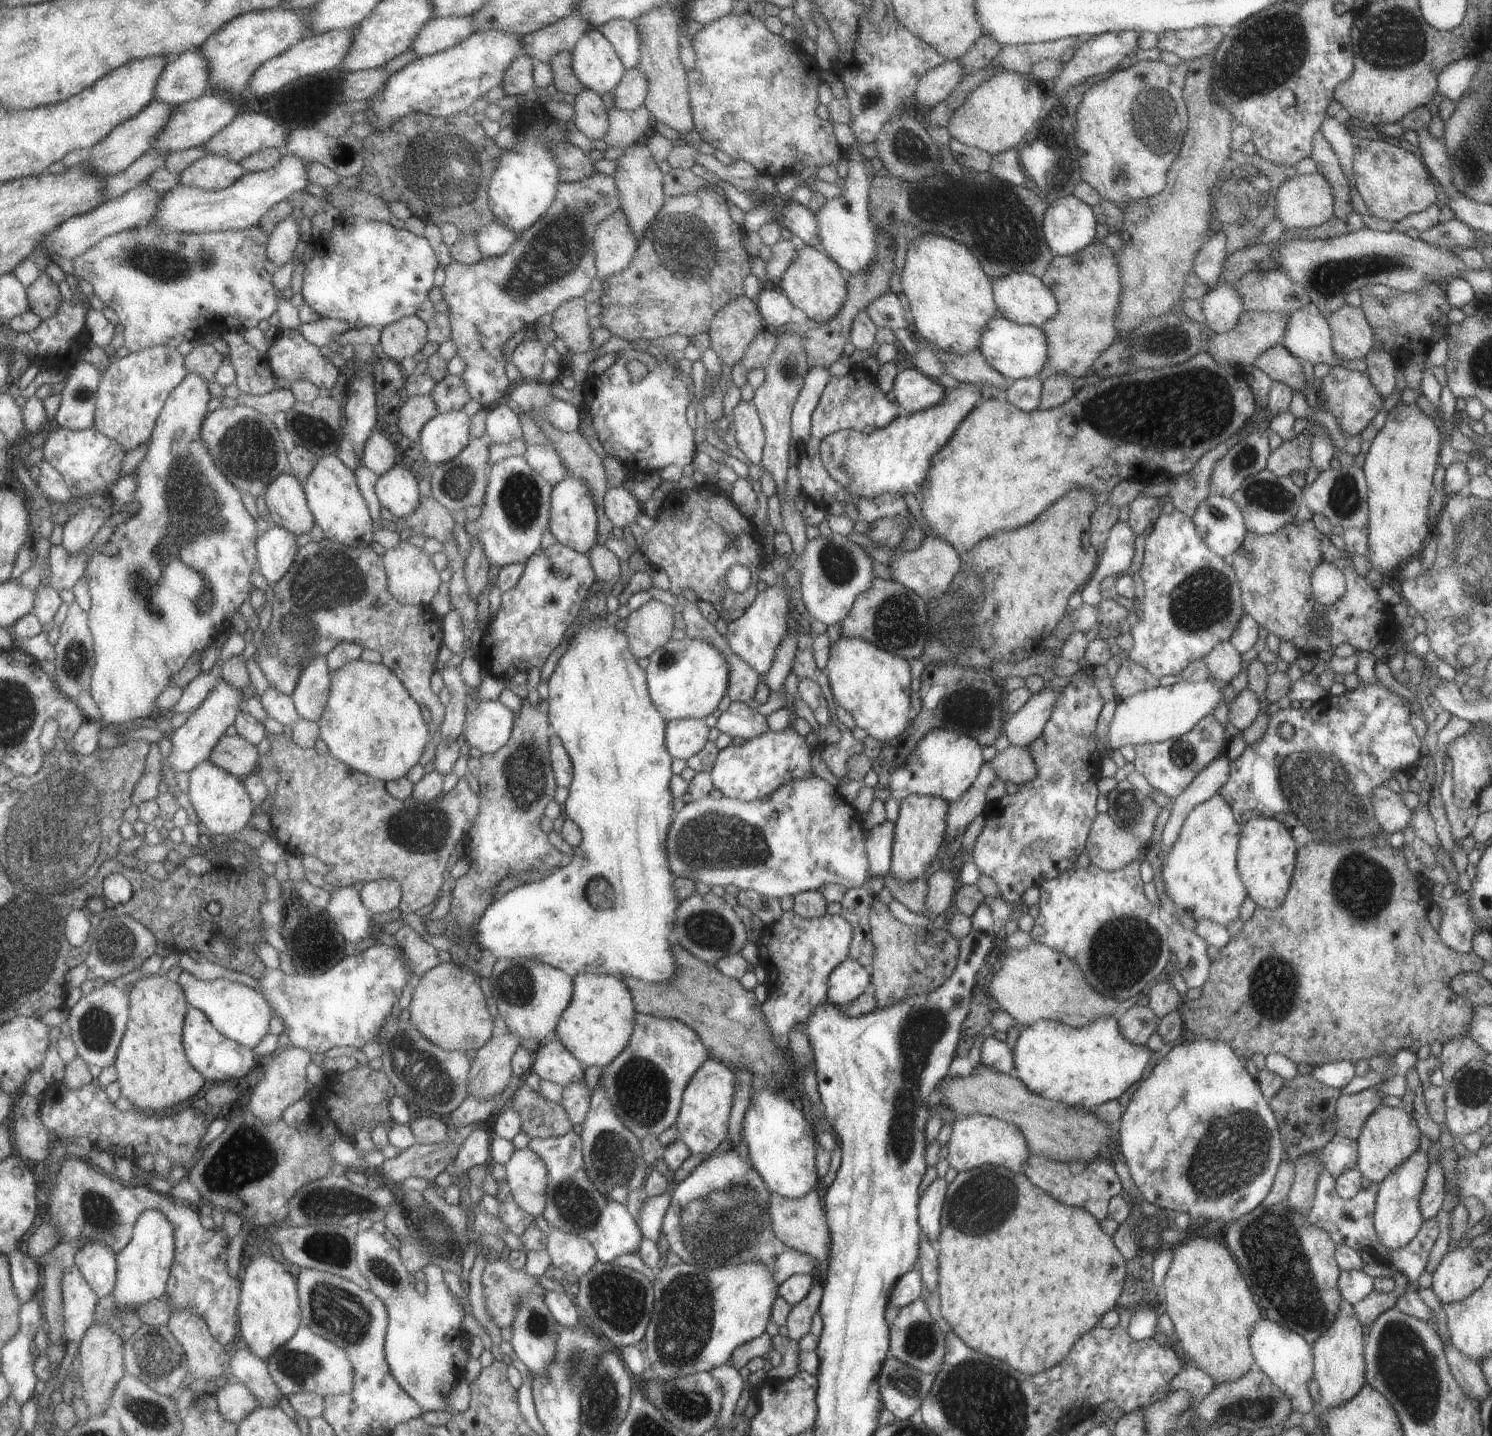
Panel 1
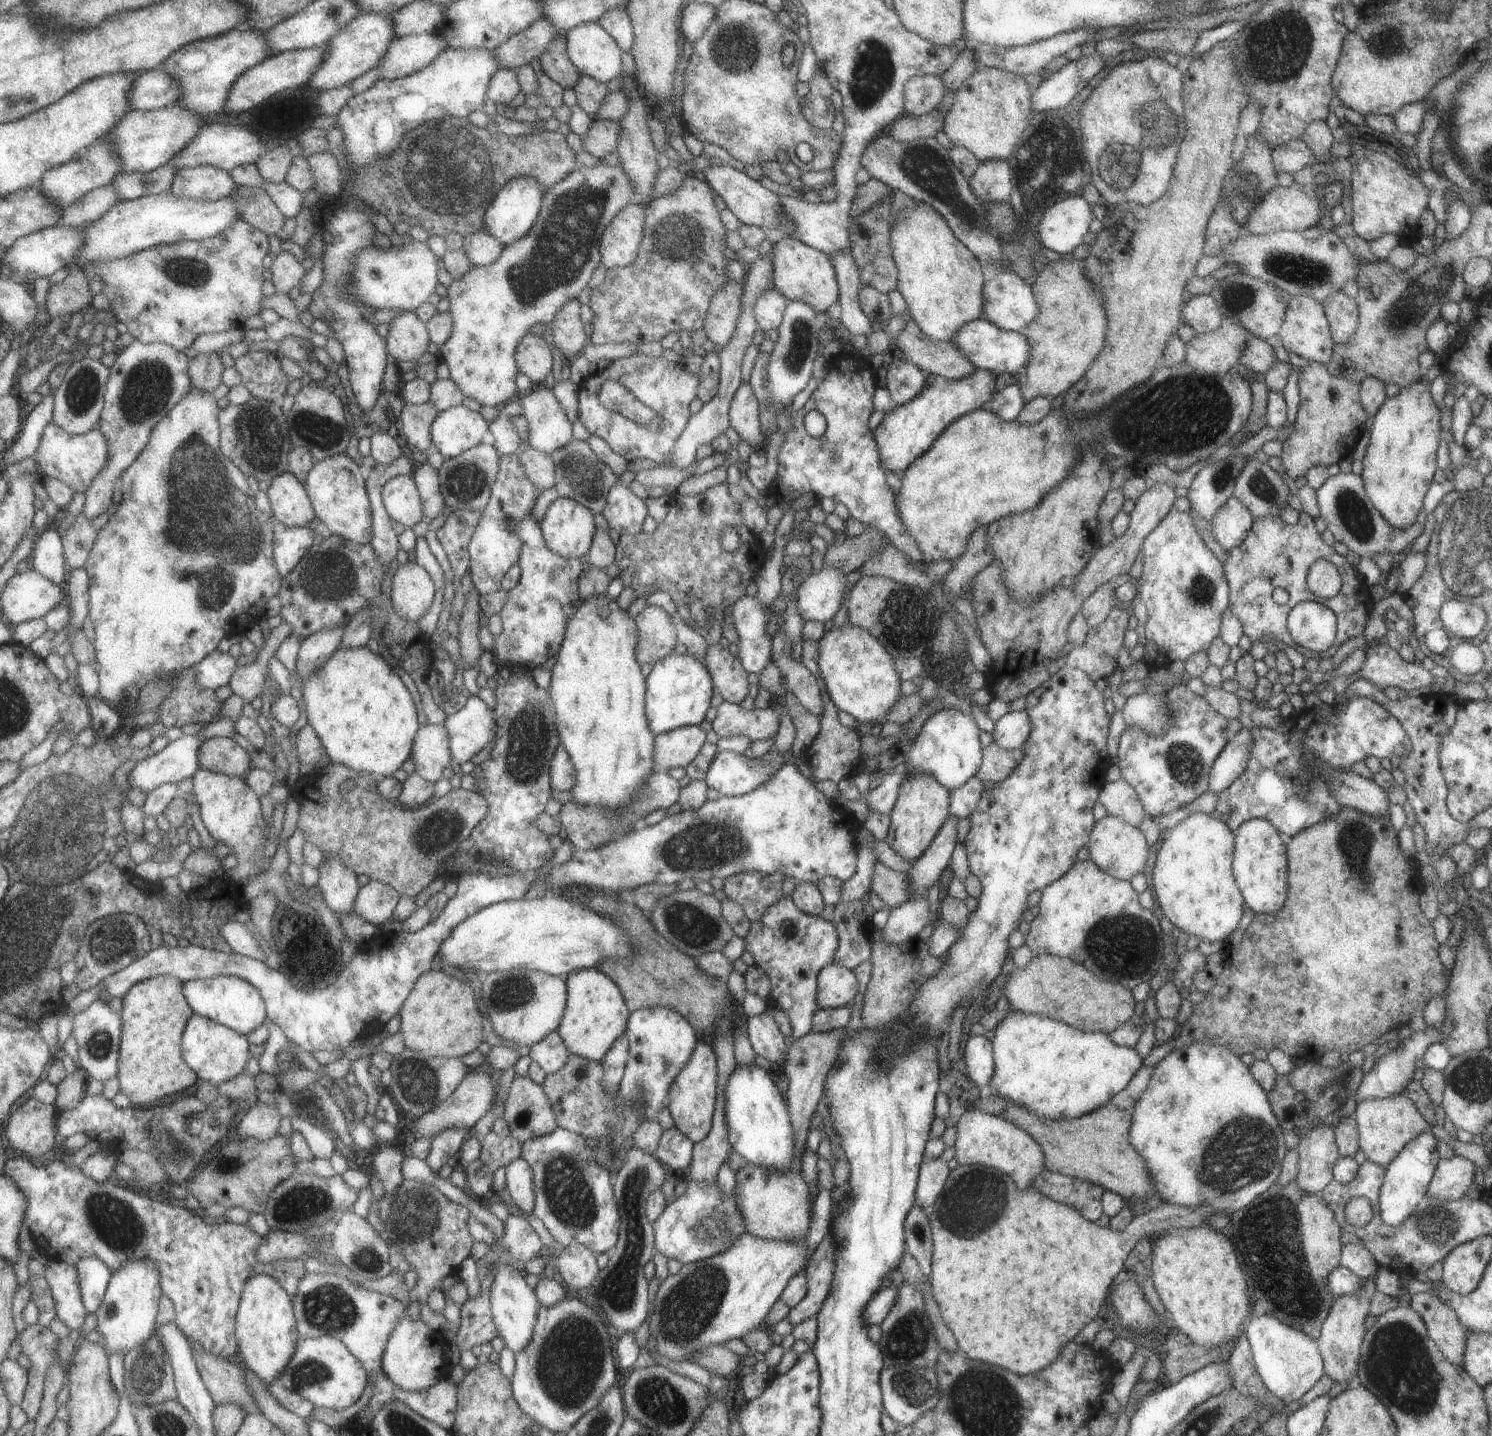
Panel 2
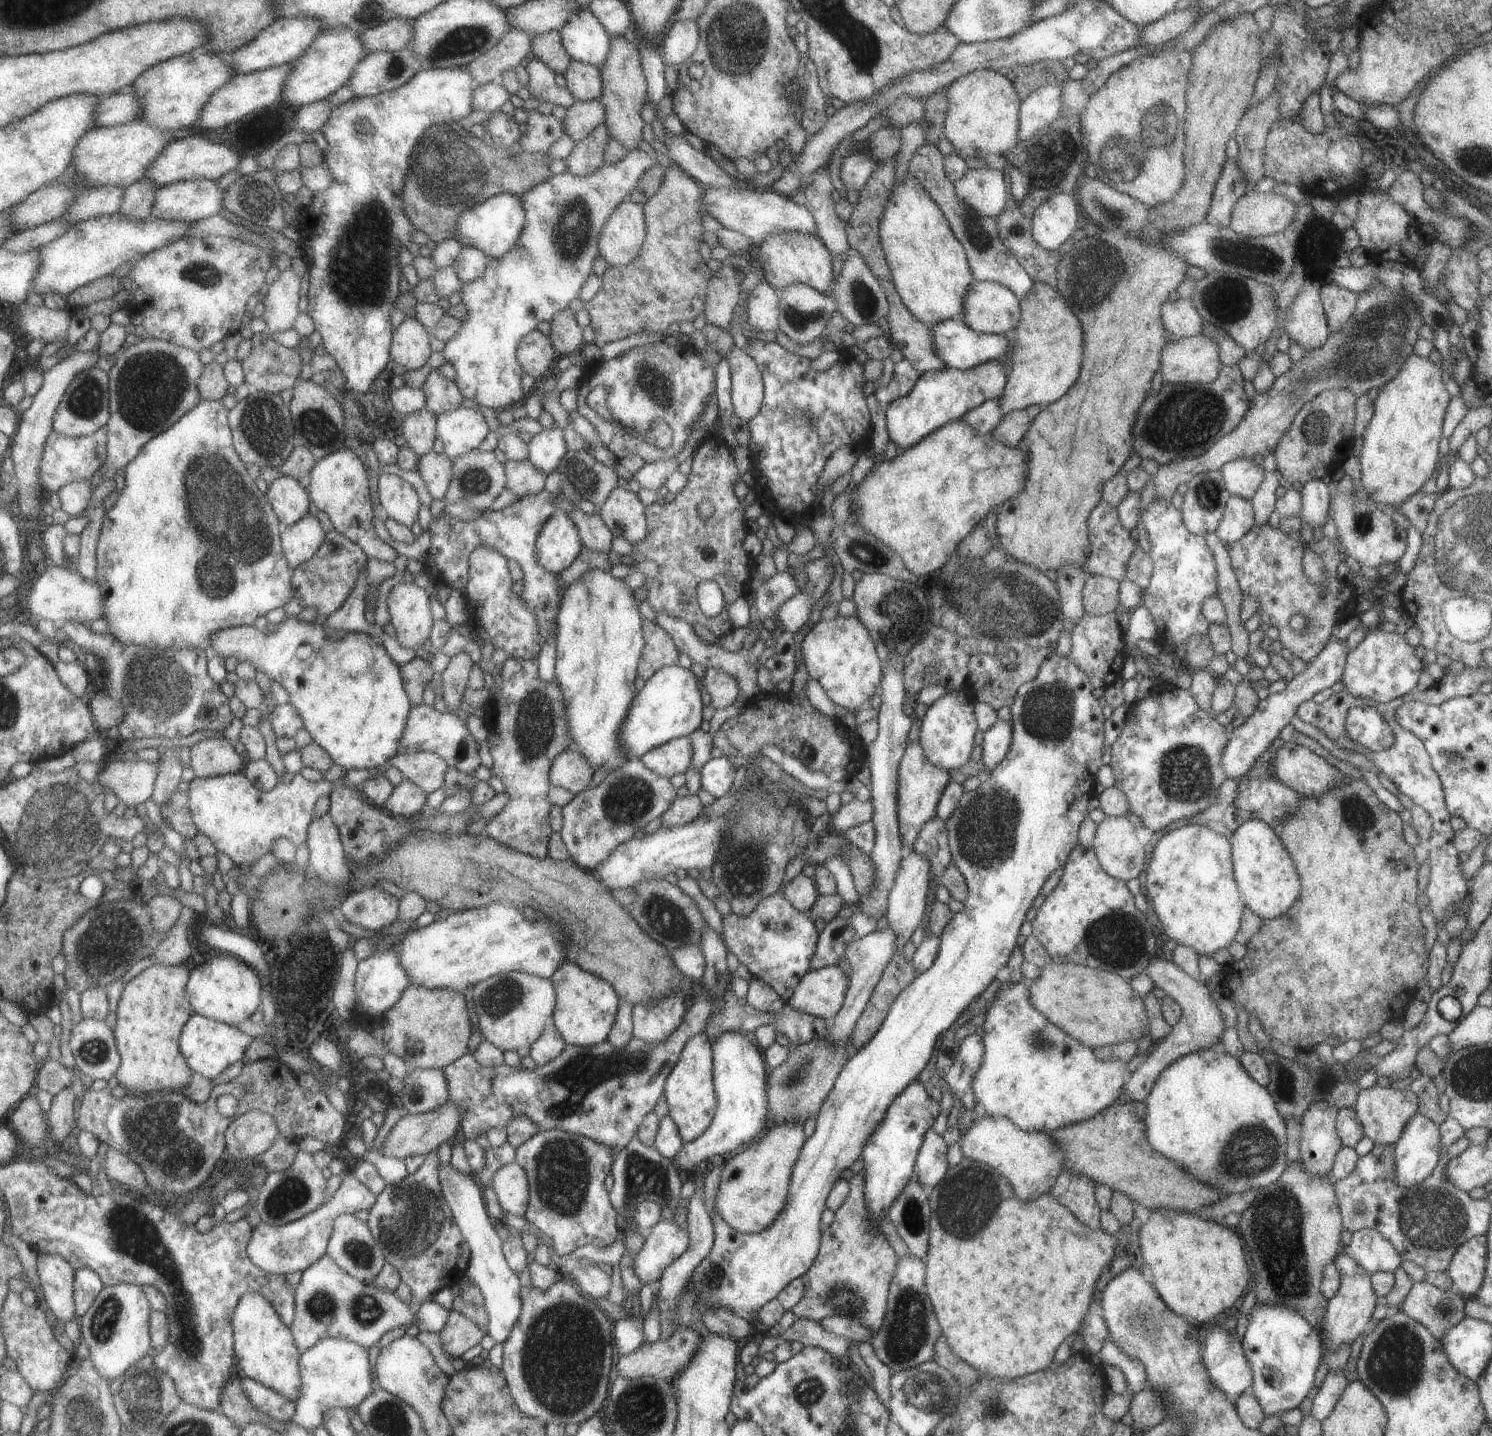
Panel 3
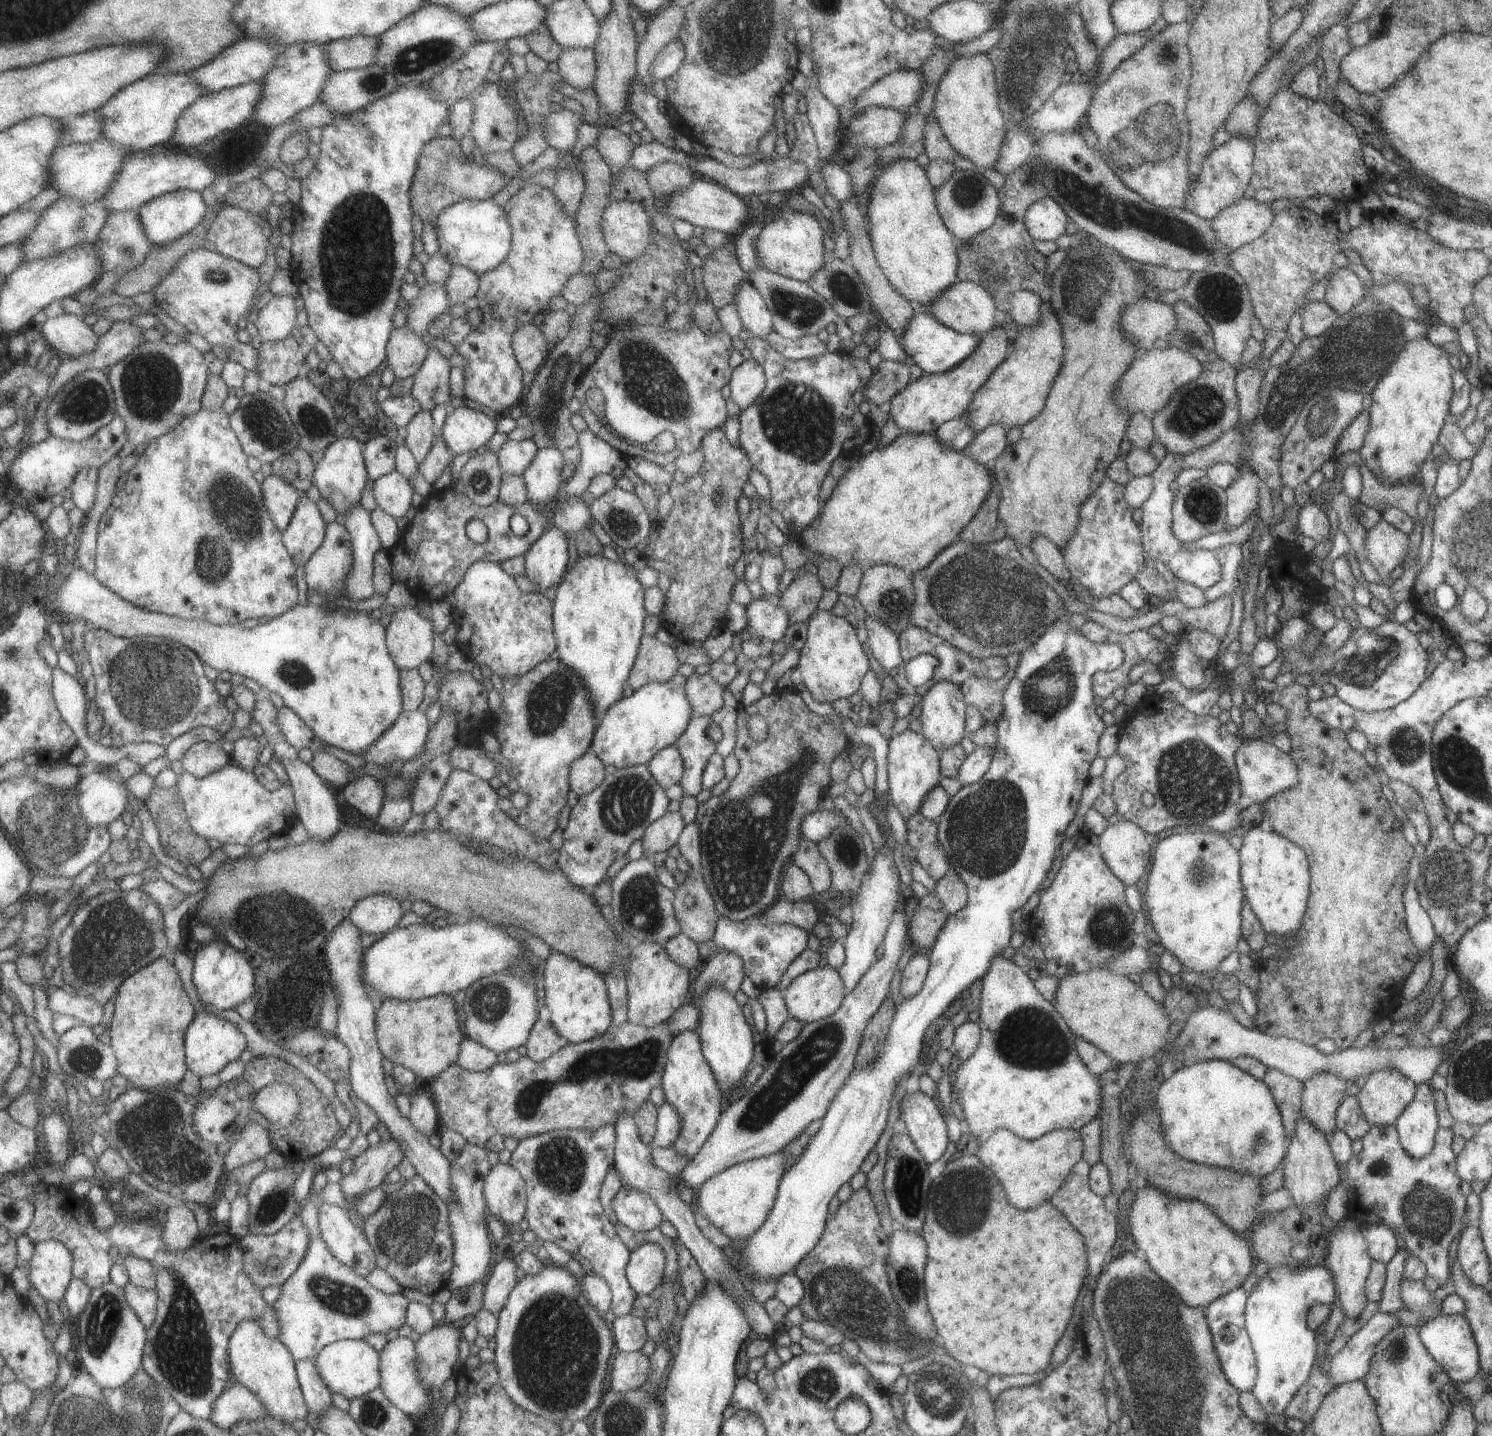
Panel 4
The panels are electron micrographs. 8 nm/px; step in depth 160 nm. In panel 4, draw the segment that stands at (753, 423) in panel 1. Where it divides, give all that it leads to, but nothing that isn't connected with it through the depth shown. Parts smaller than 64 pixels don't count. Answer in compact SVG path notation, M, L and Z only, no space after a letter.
M753 358L744 360L730 372L730 398L742 411L763 390L765 375L760 364Z

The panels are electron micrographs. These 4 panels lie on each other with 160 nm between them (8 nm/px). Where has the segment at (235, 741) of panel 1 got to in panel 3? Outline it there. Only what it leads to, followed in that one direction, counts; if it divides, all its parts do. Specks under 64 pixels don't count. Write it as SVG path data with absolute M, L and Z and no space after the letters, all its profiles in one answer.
M203 739L191 748L189 766L195 776L211 778L244 771L246 763L229 739Z

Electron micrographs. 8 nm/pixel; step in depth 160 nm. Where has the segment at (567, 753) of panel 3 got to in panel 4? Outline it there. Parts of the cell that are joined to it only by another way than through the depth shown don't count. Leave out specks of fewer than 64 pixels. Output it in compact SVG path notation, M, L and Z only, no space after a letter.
M591 752L575 759L569 767L568 785L578 797L589 794L605 778L604 764Z

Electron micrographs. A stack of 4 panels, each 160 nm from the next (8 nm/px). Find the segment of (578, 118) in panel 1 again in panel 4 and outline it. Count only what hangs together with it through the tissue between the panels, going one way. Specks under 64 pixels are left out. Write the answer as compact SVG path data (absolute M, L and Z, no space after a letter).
M563 48L556 64L558 73L568 85L579 90L592 86L596 71L593 48Z

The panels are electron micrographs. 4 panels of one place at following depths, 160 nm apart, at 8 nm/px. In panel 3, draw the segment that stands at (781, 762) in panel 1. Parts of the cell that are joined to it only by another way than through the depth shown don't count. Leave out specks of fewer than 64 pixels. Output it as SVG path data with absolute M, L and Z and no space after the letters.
M726 756L709 759L698 771L700 788L715 799L728 792L735 773Z

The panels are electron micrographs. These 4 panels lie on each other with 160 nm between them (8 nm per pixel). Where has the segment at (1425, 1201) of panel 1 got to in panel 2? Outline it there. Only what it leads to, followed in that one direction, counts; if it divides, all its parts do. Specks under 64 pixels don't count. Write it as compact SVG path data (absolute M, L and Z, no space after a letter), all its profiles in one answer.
M1459 1155L1448 1159L1439 1159L1426 1194L1441 1202L1451 1202L1461 1198L1473 1181L1476 1166Z

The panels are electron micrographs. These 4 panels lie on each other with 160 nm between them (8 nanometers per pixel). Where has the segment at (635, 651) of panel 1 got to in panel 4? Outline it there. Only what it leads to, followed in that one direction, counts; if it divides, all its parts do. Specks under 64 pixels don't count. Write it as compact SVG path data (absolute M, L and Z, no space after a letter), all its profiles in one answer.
M643 635L629 669L626 684L636 691L650 682L667 682L675 676L679 666L674 647L659 642L654 636Z

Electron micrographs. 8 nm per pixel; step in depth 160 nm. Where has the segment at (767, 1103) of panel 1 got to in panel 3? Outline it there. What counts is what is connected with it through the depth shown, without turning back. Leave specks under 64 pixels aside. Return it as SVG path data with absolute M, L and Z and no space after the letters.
M739 1031L720 1032L710 1041L712 1052L712 1077L716 1096L716 1109L709 1126L695 1139L683 1143L671 1162L681 1172L695 1171L699 1162L709 1156L730 1156L743 1150L753 1141L759 1140L767 1131L766 1117L766 1074L767 1065L761 1050Z

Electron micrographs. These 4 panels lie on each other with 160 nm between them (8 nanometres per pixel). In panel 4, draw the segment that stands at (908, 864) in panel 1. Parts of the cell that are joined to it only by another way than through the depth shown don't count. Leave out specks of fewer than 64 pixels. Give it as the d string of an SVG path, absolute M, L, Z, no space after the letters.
M910 729L891 734L888 739L887 778L888 793L895 808L905 820L918 811L919 804L928 792L938 784L940 776L938 752L934 746L921 734Z

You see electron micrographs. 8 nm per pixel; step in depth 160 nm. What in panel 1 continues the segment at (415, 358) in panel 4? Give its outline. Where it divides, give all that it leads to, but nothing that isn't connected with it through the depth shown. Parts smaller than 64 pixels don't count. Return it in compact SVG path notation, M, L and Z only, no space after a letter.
M418 315L403 318L380 331L384 352L397 361L415 356L428 341L428 324Z

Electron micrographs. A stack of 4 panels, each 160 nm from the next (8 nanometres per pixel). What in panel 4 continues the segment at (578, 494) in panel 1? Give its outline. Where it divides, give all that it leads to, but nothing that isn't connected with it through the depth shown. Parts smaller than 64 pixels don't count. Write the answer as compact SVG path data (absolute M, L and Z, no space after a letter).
M553 526L547 529L546 532L543 531L538 540L524 554L524 575L535 587L535 593L545 594L548 588L557 586L560 583L566 572L567 560L569 558L567 557L565 533Z

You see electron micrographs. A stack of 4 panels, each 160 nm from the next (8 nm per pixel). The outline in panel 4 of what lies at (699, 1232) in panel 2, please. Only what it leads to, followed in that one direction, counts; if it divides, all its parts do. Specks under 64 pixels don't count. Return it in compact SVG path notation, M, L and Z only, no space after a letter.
M643 1243L629 1253L624 1273L637 1296L653 1295L658 1291L663 1282L663 1257L662 1249L655 1243Z

